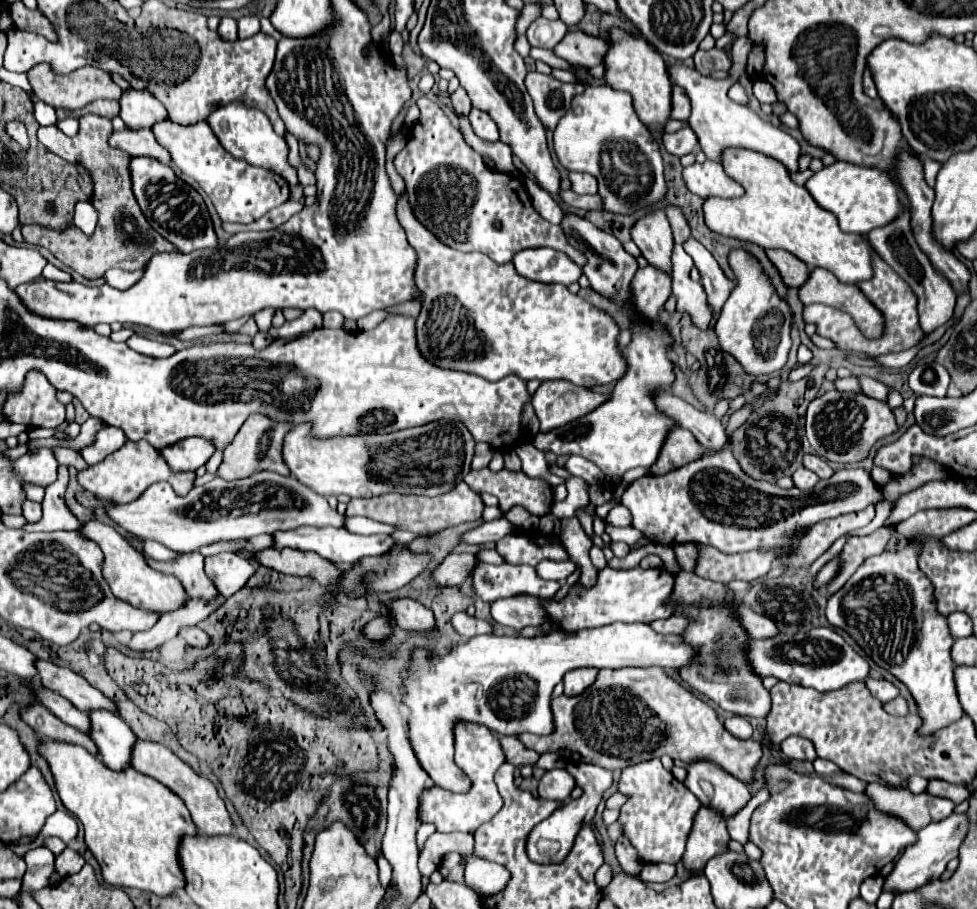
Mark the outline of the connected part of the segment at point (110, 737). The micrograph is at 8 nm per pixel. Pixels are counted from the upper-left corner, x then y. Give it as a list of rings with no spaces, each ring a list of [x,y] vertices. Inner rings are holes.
[[[106,710],[90,712],[90,738],[96,742],[102,762],[112,770],[124,770],[130,766],[130,750],[138,740],[136,734],[122,722],[118,714]]]

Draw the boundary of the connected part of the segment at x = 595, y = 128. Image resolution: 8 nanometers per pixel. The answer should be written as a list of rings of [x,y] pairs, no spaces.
[[[608,84],[586,86],[582,94],[574,96],[572,110],[560,118],[554,130],[554,152],[564,168],[596,176],[598,194],[610,212],[628,214],[648,210],[666,194],[658,140],[638,120],[632,96]]]

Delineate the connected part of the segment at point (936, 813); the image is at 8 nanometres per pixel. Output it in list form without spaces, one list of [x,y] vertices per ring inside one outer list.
[[[868,784],[864,792],[878,810],[884,814],[894,814],[896,818],[904,818],[904,822],[918,832],[930,822],[940,822],[948,818],[954,810],[954,802],[946,798],[924,794],[912,794],[906,788],[888,788],[882,784]]]

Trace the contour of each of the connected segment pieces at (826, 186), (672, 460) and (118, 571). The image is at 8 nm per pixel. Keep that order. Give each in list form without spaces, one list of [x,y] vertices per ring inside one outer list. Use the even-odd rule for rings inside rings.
[[[838,160],[832,166],[824,166],[820,172],[816,172],[806,182],[806,188],[818,202],[818,206],[822,206],[824,210],[832,212],[838,218],[840,228],[844,232],[868,234],[874,228],[886,226],[898,216],[898,212],[904,210],[898,186],[890,178],[890,174],[870,166],[858,166]]]
[[[676,426],[668,438],[666,438],[666,444],[656,460],[656,464],[652,466],[652,474],[668,474],[676,468],[682,468],[686,466],[688,462],[694,462],[698,458],[704,456],[704,448],[702,444],[696,442],[696,438],[686,430],[686,428],[680,428]]]
[[[88,522],[82,528],[82,534],[90,540],[94,540],[102,552],[104,552],[104,578],[110,584],[110,590],[114,596],[128,600],[134,608],[142,608],[142,610],[150,610],[156,614],[166,614],[172,610],[178,610],[186,604],[186,592],[182,588],[182,584],[174,578],[174,576],[166,576],[160,574],[158,570],[150,568],[144,554],[138,552],[128,540],[124,540],[112,526],[102,524],[102,522]]]

